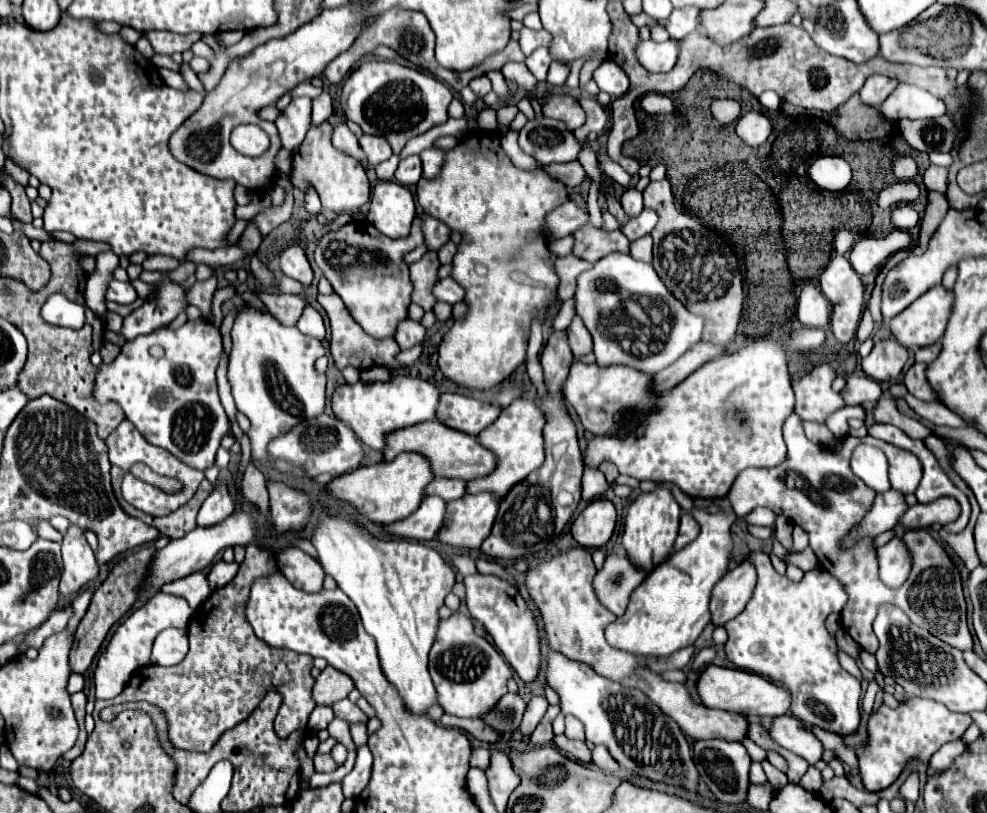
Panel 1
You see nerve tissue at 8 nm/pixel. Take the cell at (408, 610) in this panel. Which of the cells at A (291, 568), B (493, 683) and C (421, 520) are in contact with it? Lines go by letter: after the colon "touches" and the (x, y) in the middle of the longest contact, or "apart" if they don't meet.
A: touches (321, 566)
B: touches (427, 662)
C: touches (410, 540)

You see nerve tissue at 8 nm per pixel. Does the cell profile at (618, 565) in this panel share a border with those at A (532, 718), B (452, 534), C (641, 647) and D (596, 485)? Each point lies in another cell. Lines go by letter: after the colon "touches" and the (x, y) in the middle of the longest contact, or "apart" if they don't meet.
A: apart
B: apart
C: touches (630, 596)
D: apart

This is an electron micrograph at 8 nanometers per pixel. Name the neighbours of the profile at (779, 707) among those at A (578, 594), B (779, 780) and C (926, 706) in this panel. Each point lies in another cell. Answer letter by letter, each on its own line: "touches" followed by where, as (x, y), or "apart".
A: touches (721, 709)
B: apart
C: apart

